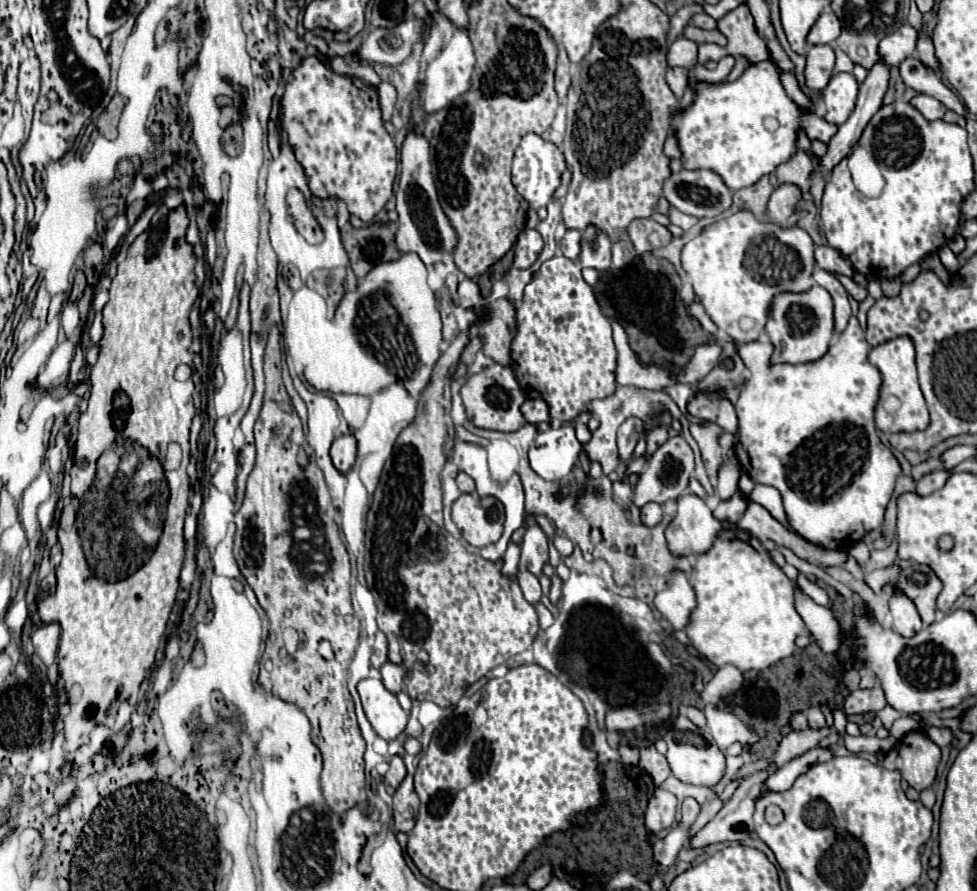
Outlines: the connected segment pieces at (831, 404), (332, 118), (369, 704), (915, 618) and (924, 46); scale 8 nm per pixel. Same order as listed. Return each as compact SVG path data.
M851 316L847 328L835 336L827 354L807 364L769 364L771 342L739 344L739 356L747 366L747 380L735 404L739 432L735 454L753 482L769 484L783 496L783 508L793 532L815 546L827 550L849 550L867 532L879 530L885 506L893 494L895 480L901 474L897 458L881 444L873 422L877 390L881 388L879 370L869 364L869 344L857 316Z
M311 56L301 62L285 86L281 98L281 124L289 134L289 144L295 150L295 158L309 176L309 188L319 198L341 198L347 202L351 214L369 222L377 212L383 210L387 200L393 196L393 183L397 177L398 149L393 138L387 134L377 90L355 76L335 74L319 58Z
M377 678L361 680L357 690L373 730L385 740L395 740L405 730L409 718L409 714L399 706L397 696Z
M895 588L893 594L891 594L891 598L889 598L889 610L893 614L893 628L901 636L911 638L913 634L917 634L923 628L915 604L899 588Z
M919 32L919 38L917 38L917 54L923 62L929 62L929 66L933 66L937 70L937 58L933 54L933 42L923 32Z

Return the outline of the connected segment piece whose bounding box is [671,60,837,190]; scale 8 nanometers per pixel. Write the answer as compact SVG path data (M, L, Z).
M767 60L767 62L757 62L751 64L735 82L695 82L695 100L687 108L675 108L671 114L671 132L677 138L677 146L681 152L681 162L685 170L697 170L697 168L707 168L713 170L715 174L721 176L725 186L731 190L739 190L745 186L753 186L757 178L771 174L781 162L791 158L791 150L795 150L795 132L797 128L803 128L809 136L809 140L821 140L829 142L837 126L825 122L825 118L817 114L803 112L795 102L791 102L785 96L785 90L779 82L779 70L777 66Z

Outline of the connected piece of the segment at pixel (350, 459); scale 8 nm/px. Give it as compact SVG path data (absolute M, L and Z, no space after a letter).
M341 434L341 436L337 436L333 446L331 446L331 458L333 458L335 468L345 474L345 470L349 470L349 466L353 466L355 460L357 460L355 436L353 434Z

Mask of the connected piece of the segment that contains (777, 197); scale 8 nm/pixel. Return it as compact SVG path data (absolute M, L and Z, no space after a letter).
M779 186L767 204L765 216L767 222L785 222L793 212L795 212L795 202L799 200L799 190L797 186Z

